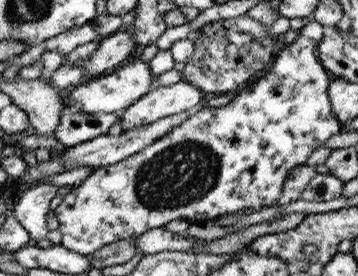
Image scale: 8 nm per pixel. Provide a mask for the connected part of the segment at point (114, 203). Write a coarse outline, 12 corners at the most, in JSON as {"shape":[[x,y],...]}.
{"shape":[[310,18],[269,71],[93,169],[54,210],[90,256],[258,212],[342,127]]}

